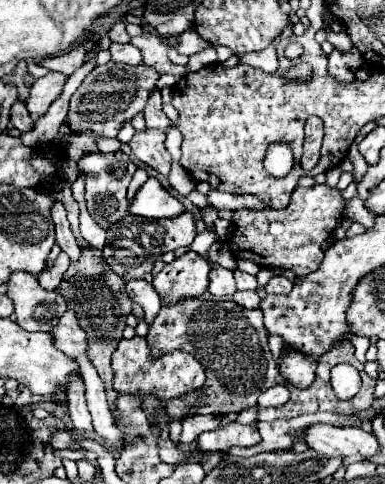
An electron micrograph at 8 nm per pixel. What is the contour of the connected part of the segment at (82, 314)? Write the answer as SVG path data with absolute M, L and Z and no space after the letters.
M81 248L81 256L77 262L71 262L67 272L63 274L63 282L57 286L57 292L65 298L67 306L75 312L79 326L87 334L87 356L97 368L103 384L105 394L109 400L109 408L117 420L117 406L115 400L119 396L117 390L113 390L113 370L111 370L111 354L115 352L117 344L123 340L125 330L125 318L131 314L131 298L125 292L125 282L119 274L105 274L105 258L101 250L97 248Z

